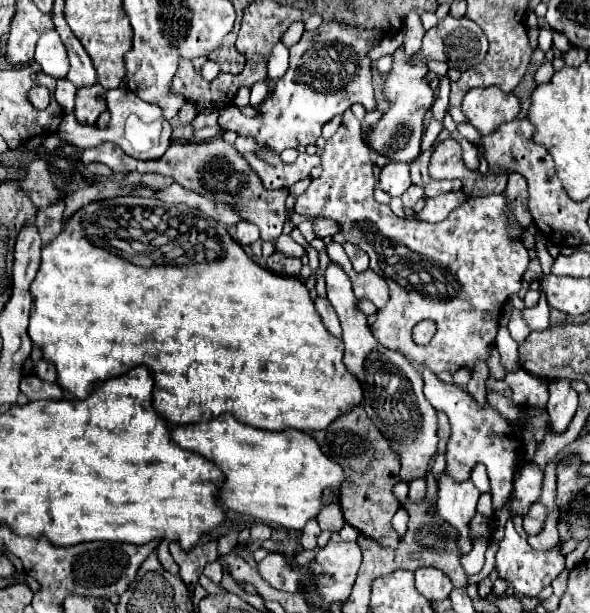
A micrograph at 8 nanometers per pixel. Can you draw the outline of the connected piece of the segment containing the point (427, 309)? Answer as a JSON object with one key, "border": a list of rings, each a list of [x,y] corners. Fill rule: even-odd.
{"border":[[[348,108],[342,116],[338,132],[326,140],[322,152],[322,176],[314,178],[308,190],[296,198],[294,212],[310,218],[334,220],[340,226],[344,238],[350,244],[360,246],[370,256],[370,268],[388,282],[390,300],[384,308],[378,310],[378,318],[370,326],[374,338],[380,344],[404,354],[408,360],[426,364],[434,372],[454,372],[464,364],[472,368],[476,358],[488,358],[488,350],[494,344],[498,332],[502,306],[508,296],[520,290],[522,274],[528,268],[528,250],[520,240],[514,240],[508,234],[506,198],[502,194],[468,198],[444,222],[430,224],[422,220],[398,218],[388,204],[374,200],[374,186],[376,178],[370,162],[370,148],[360,136],[360,120]],[[424,318],[434,320],[438,330],[430,344],[418,346],[412,340],[412,328]]]}

